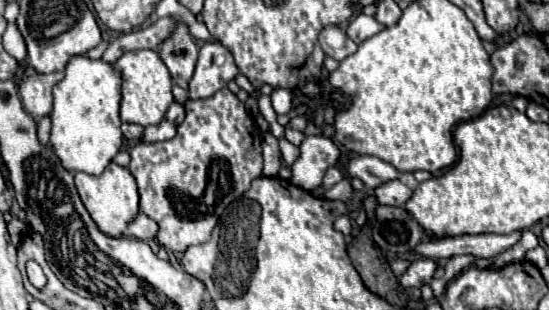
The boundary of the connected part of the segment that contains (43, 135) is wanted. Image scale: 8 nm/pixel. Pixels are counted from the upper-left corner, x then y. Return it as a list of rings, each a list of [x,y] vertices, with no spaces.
[[[47,116],[41,120],[37,130],[38,139],[40,140],[41,144],[44,144],[44,146],[49,145],[50,130],[51,130],[51,120],[50,117]]]

